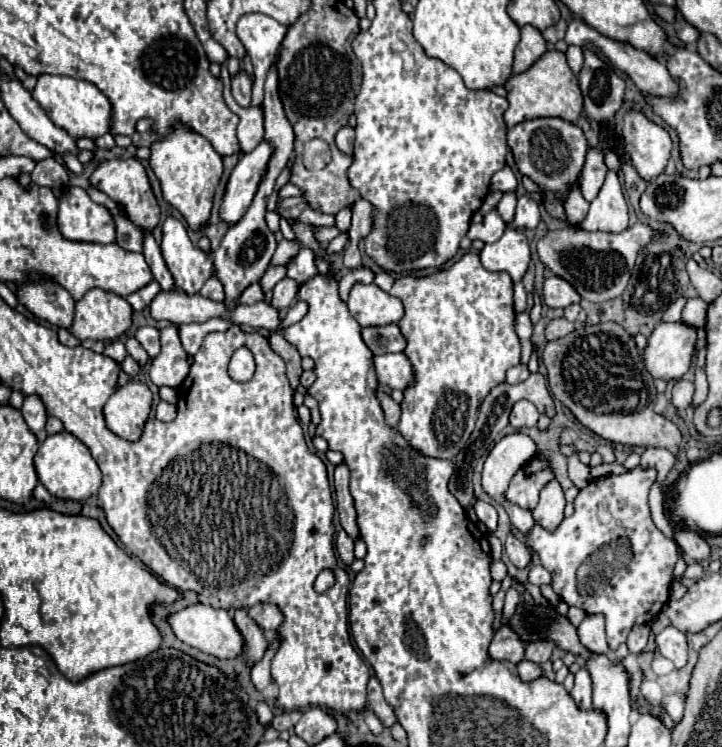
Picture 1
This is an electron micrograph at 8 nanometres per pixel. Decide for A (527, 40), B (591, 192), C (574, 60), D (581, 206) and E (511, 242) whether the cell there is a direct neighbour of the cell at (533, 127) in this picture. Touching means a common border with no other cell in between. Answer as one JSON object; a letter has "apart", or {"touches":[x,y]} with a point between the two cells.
{"A":"apart","B":{"touches":[582,165]},"C":"apart","D":{"touches":[563,196]},"E":"apart"}

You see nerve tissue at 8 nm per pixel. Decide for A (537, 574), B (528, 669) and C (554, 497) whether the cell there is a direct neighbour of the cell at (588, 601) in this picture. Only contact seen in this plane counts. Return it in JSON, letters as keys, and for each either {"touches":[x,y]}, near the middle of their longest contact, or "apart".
{"A":{"touches":[545,569]},"B":"apart","C":{"touches":[549,529]}}

